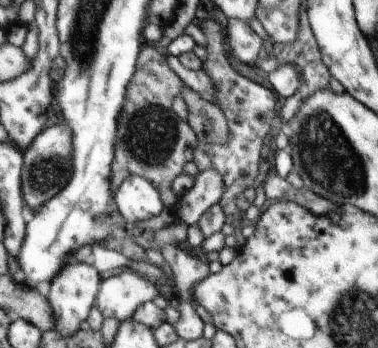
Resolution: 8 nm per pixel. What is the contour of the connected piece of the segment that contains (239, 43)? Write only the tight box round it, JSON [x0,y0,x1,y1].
[226,18,262,64]

